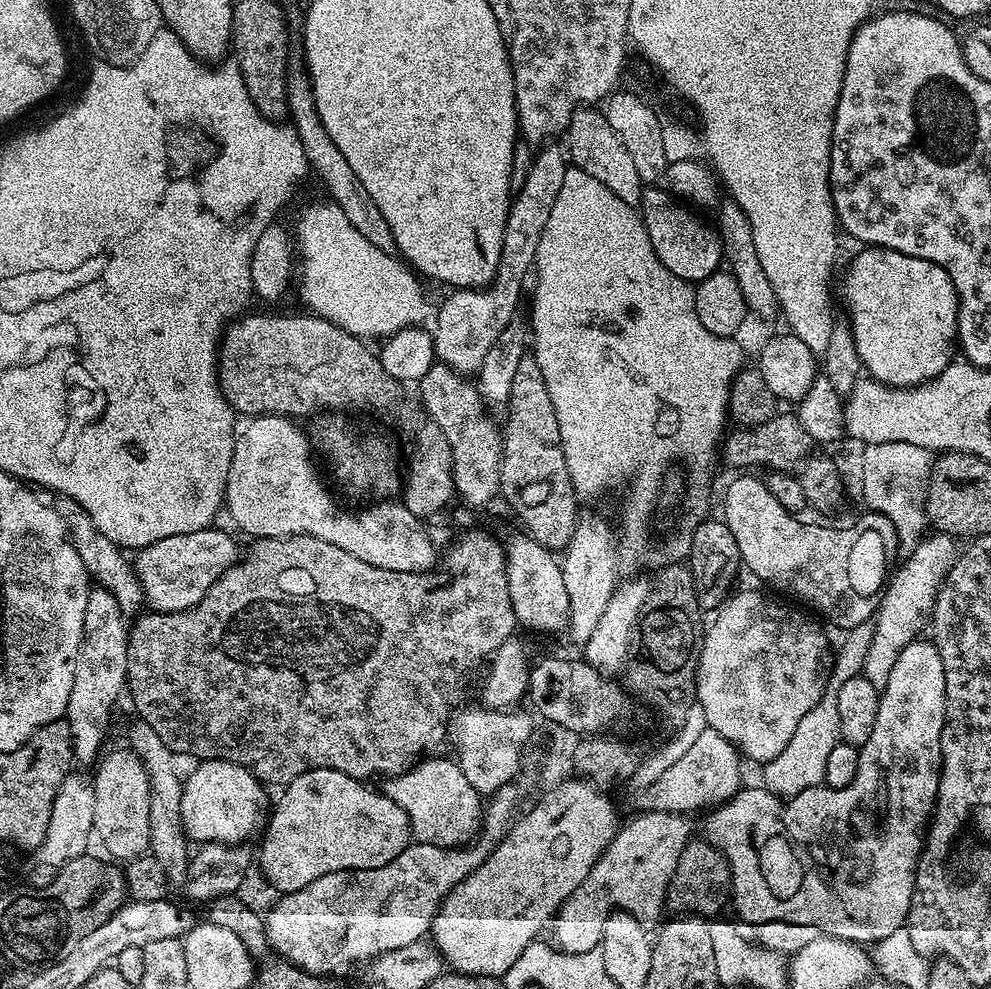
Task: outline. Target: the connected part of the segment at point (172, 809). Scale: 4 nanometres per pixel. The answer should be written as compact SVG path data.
M136 722L129 734L128 740L131 751L135 752L144 761L144 767L148 770L148 778L152 782L152 797L150 798L150 830L149 853L158 860L167 879L172 876L180 876L180 886L187 878L188 861L190 849L187 837L184 835L184 828L180 816L180 794L184 787L184 781L188 779L189 773L194 767L193 757L172 752L154 734L149 724Z

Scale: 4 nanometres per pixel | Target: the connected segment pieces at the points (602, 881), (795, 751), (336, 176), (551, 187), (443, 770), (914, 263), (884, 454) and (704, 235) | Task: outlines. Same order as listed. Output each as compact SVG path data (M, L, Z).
M643 811L633 816L633 820L625 828L623 825L612 837L606 850L590 870L590 874L586 874L582 886L578 886L578 890L570 894L570 898L561 906L551 921L550 932L552 928L553 936L551 939L560 951L570 953L597 951L600 939L604 936L606 918L610 911L608 892L632 892L632 905L630 905L632 916L638 918L646 926L652 926L652 923L659 918L660 911L665 911L668 881L674 878L674 870L678 866L678 860L682 858L682 850L688 845L690 839L687 820L689 817L678 812Z
M868 619L854 628L843 631L836 642L836 658L832 666L832 672L826 678L823 687L823 696L808 714L803 715L801 722L795 727L794 734L790 737L790 742L783 747L782 754L772 761L765 763L763 787L775 796L787 798L802 794L802 790L818 788L824 784L826 774L826 761L829 758L830 750L841 743L840 723L838 722L838 690L843 683L850 678L861 675L864 668L866 653L870 648L870 642L874 636L873 619Z
M300 71L294 73L293 76L291 73L287 77L287 82L288 95L286 99L291 127L296 129L296 137L302 142L302 150L305 157L309 159L309 166L320 172L319 177L324 183L325 193L332 202L340 207L342 214L346 214L346 218L350 218L350 226L354 226L354 230L358 230L358 234L365 236L371 244L378 246L378 250L382 250L386 255L395 257L397 255L396 243L394 234L390 230L390 222L386 222L386 218L382 218L382 210L378 210L374 198L370 198L366 186L362 186L362 182L358 182L354 170L350 170L350 162L346 162L346 158L342 158L342 150L338 150L338 146L334 146L334 138L330 138L330 134L326 132L326 126L320 121L320 115L316 109L312 81L303 71Z
M548 142L539 151L532 157L522 189L514 193L508 205L502 254L492 283L483 288L453 291L453 296L436 312L436 360L461 374L472 374L479 369L487 352L494 347L502 330L517 313L516 303L522 300L522 278L533 271L538 242L542 238L542 230L546 230L546 218L550 218L550 210L554 210L554 198L558 198L562 178L566 178L568 173L570 164L561 145L559 148L556 142Z
M440 758L421 759L420 763L408 772L403 772L395 778L385 779L382 792L399 804L409 816L412 835L419 843L443 848L463 848L476 839L482 827L482 797L474 790L474 786L470 786L470 782L466 782L466 774L462 774L459 763L455 759L436 759Z
M864 246L861 252L852 260L848 273L844 276L844 296L848 299L848 311L846 316L852 322L853 336L856 339L857 353L862 361L862 368L873 380L880 380L883 384L891 384L894 388L911 388L913 384L922 384L926 380L933 380L947 364L954 359L954 345L958 340L958 321L960 319L960 302L956 298L956 287L946 274L943 264L935 264L932 260L923 260L917 256L908 256L902 250L896 248L877 248Z
M882 442L870 444L864 452L864 500L871 511L879 512L893 523L895 535L905 544L905 549L916 547L925 535L926 508L922 497L932 475L934 456L922 446L910 442Z
M648 186L643 189L642 219L648 227L650 242L658 254L660 264L685 282L699 282L708 277L709 225L700 221L698 217L691 216L687 210L689 211L683 203L674 199L671 191L663 187Z

